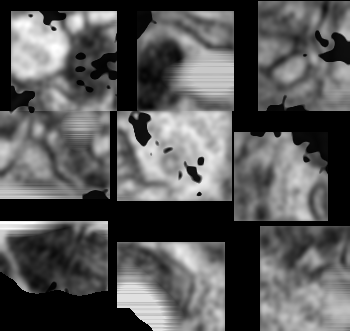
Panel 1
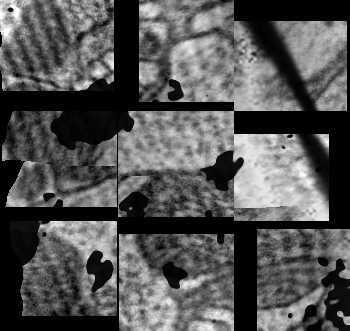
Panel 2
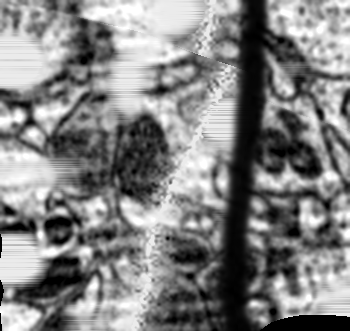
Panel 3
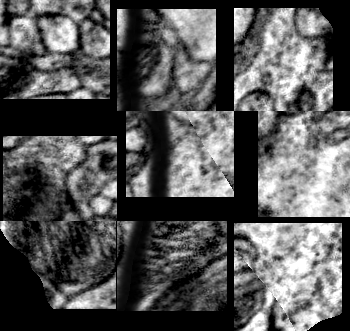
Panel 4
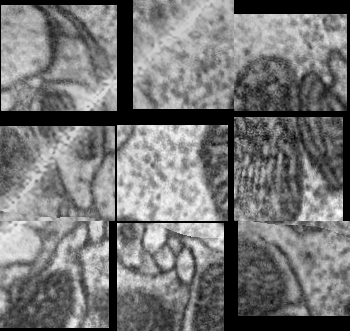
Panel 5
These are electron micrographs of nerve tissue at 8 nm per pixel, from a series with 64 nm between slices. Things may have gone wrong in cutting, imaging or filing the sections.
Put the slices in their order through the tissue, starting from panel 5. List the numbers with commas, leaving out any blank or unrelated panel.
5, 2, 4, 1, 3

